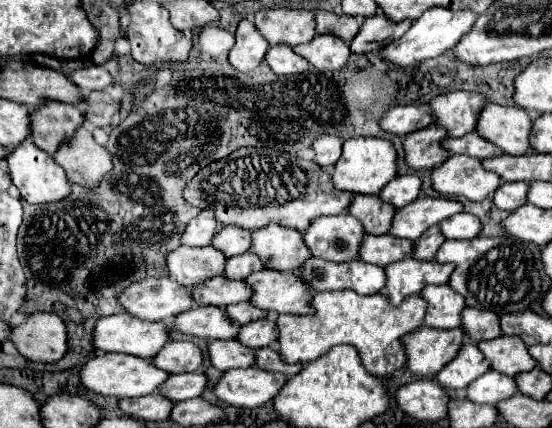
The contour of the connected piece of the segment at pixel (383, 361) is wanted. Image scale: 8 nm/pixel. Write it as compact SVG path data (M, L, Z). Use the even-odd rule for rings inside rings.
M353 290L321 292L315 294L309 304L315 310L313 314L307 316L281 314L277 318L279 356L289 364L305 364L319 358L335 344L349 344L357 348L365 370L369 370L373 376L379 378L391 376L395 370L405 366L405 354L401 350L399 338L423 324L425 306L427 306L419 296L409 296L405 304L399 304L395 308L387 302L383 294L361 296Z

